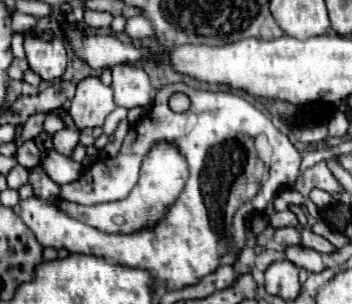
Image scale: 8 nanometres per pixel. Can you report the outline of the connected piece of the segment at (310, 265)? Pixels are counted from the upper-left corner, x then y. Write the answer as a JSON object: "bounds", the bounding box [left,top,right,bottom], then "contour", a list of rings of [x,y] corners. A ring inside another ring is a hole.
{"bounds":[284,246,326,272],"contour":[[[290,246],[284,250],[286,258],[290,262],[294,262],[298,268],[306,268],[308,272],[322,272],[326,268],[324,256],[312,248],[304,248],[304,246]]]}

